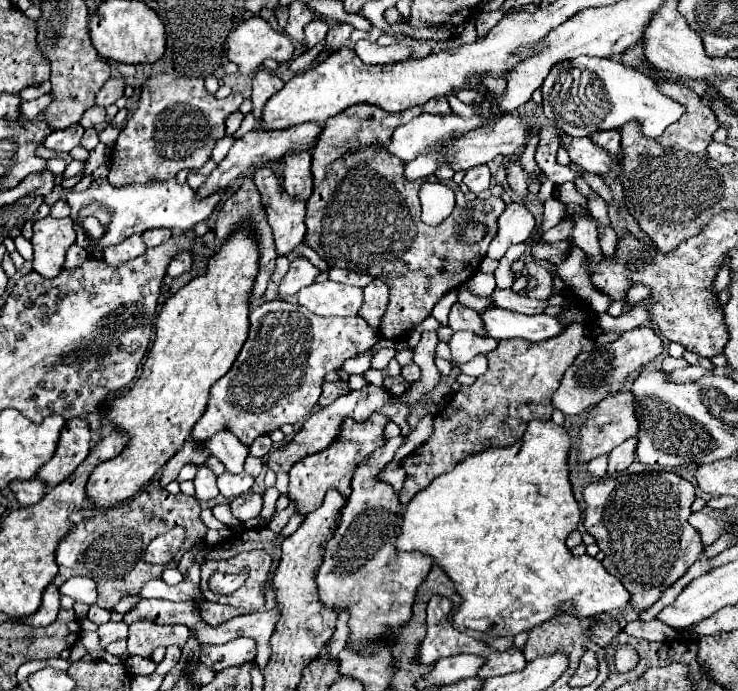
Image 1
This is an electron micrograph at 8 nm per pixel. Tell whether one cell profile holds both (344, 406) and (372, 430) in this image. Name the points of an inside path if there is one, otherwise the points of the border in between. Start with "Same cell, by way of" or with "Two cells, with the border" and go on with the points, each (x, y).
Two cells, with the border (330, 446), (342, 434), (343, 425), (347, 419), (352, 419), (357, 423), (364, 423), (370, 420), (377, 412), (387, 416), (390, 420)

